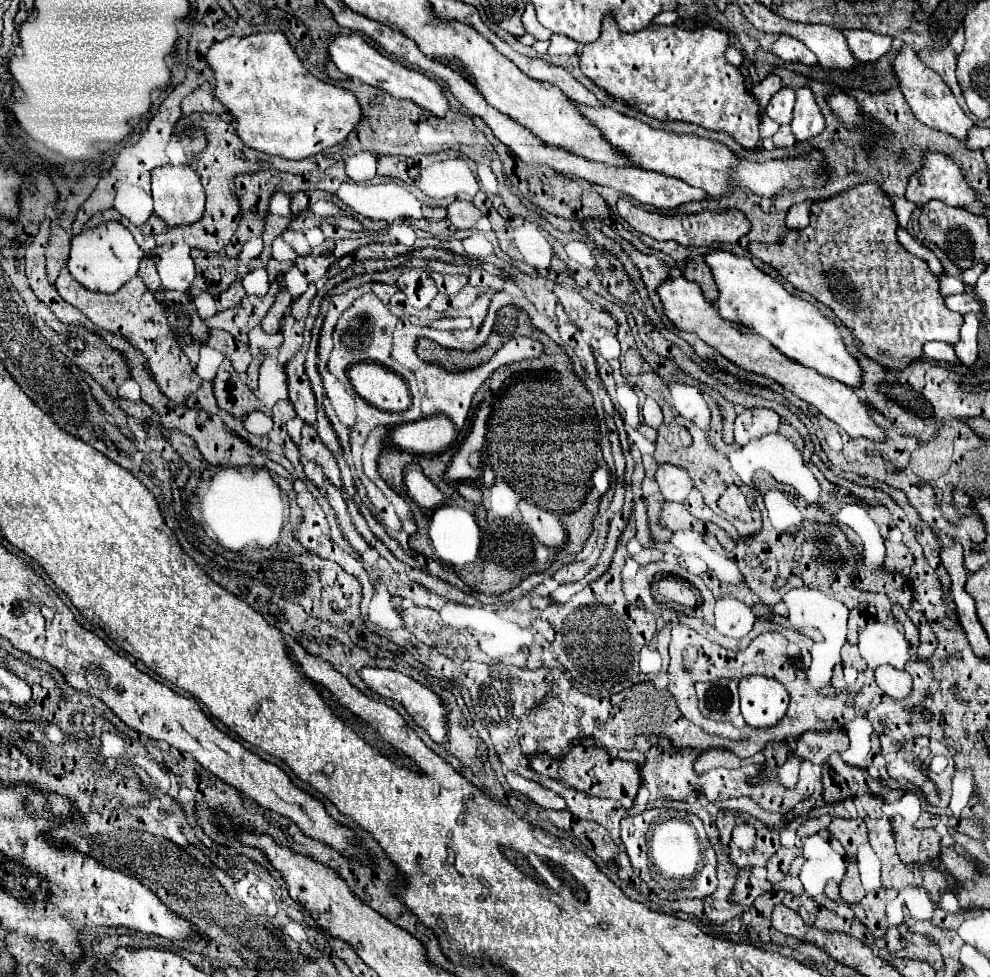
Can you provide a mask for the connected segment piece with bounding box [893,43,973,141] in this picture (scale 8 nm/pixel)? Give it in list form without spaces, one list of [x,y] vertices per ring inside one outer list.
[[[907,43],[903,45],[903,49],[901,49],[901,53],[897,55],[893,67],[895,67],[895,73],[897,73],[897,77],[899,77],[901,91],[903,91],[905,99],[907,99],[907,103],[911,105],[913,115],[915,115],[921,123],[925,123],[927,127],[939,129],[939,131],[943,131],[943,133],[949,133],[949,135],[955,137],[955,139],[965,141],[965,139],[967,139],[967,131],[973,127],[973,121],[963,113],[963,109],[959,107],[955,95],[953,95],[951,89],[947,87],[947,83],[945,83],[933,69],[929,69],[929,67],[917,57],[917,53],[913,51],[911,45],[907,45]]]

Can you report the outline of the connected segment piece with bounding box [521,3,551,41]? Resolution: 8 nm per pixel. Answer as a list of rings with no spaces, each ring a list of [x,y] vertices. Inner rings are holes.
[[[527,3],[525,5],[525,11],[523,11],[523,17],[521,17],[523,25],[525,25],[525,31],[529,35],[533,35],[535,39],[541,39],[541,41],[547,41],[551,37],[551,31],[547,31],[535,17],[535,7],[533,3]]]

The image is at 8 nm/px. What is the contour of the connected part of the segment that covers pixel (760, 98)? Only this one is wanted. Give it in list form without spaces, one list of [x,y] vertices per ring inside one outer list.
[[[769,75],[769,77],[765,77],[765,79],[761,81],[761,85],[755,85],[755,87],[751,89],[755,101],[757,101],[759,107],[761,107],[761,113],[765,111],[767,101],[771,101],[771,97],[775,95],[775,91],[779,91],[781,87],[783,87],[783,85],[781,85],[781,79],[779,79],[777,75]]]

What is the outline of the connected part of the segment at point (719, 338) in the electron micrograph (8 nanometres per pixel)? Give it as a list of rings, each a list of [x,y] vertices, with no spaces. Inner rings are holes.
[[[671,277],[657,287],[657,295],[661,297],[665,317],[671,321],[671,325],[675,329],[695,333],[703,343],[707,343],[709,347],[719,351],[725,359],[739,365],[741,369],[773,379],[775,383],[779,383],[781,387],[785,387],[787,391],[791,391],[793,395],[803,399],[805,403],[817,407],[827,419],[835,421],[843,431],[847,431],[849,437],[853,437],[853,439],[869,437],[875,441],[885,439],[883,429],[873,421],[869,407],[865,403],[861,403],[855,389],[851,389],[843,383],[837,383],[835,379],[827,379],[827,377],[819,375],[817,371],[811,371],[809,367],[803,367],[801,363],[787,359],[785,355],[775,351],[775,347],[771,347],[771,343],[767,343],[767,339],[755,335],[755,331],[749,331],[747,327],[739,327],[737,323],[731,323],[731,321],[723,321],[723,317],[715,311],[715,305],[711,305],[709,301],[703,299],[699,285],[687,281],[685,277]]]

